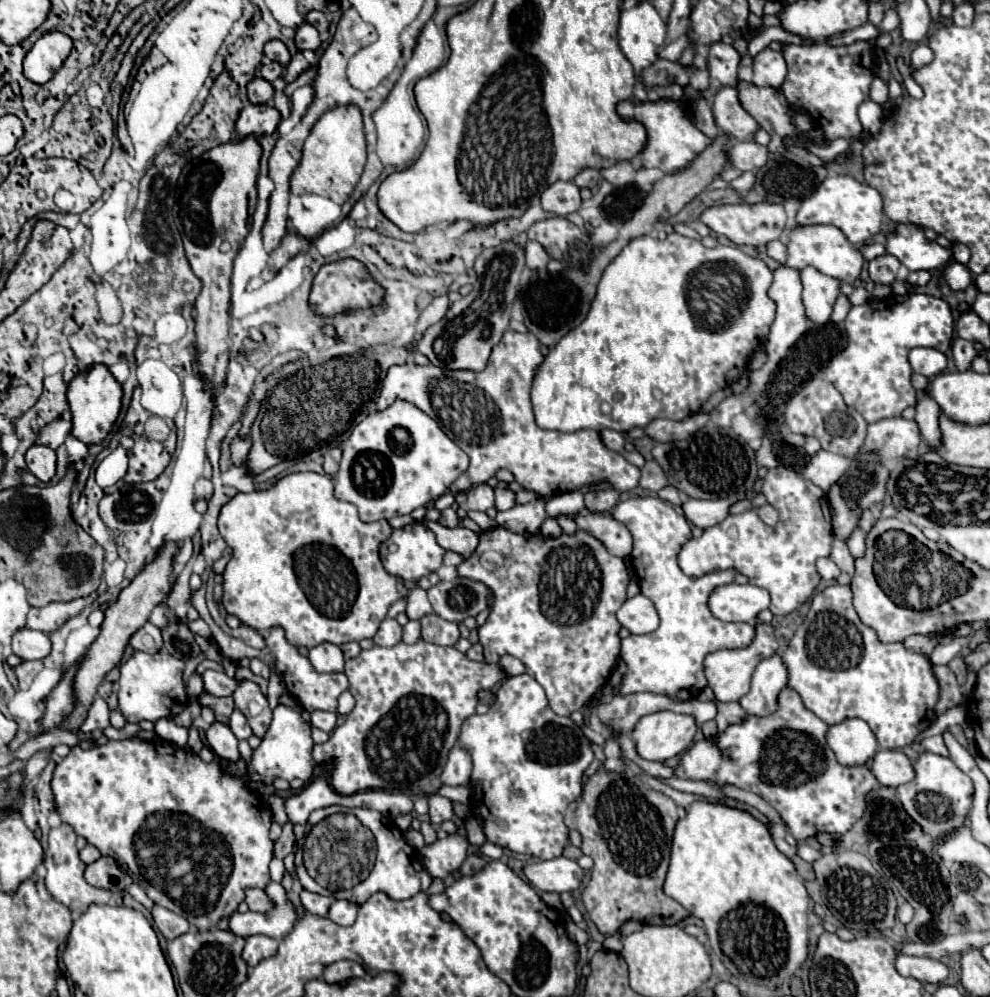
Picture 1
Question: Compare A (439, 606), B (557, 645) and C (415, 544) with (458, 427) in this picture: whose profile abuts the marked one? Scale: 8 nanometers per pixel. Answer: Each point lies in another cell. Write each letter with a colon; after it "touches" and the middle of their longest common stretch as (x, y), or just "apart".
A: apart
B: touches (516, 532)
C: apart

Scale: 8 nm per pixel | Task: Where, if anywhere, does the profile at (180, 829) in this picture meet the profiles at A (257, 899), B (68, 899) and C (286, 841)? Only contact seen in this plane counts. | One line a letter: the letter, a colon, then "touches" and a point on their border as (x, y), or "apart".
A: touches (251, 887)
B: touches (71, 827)
C: touches (272, 849)

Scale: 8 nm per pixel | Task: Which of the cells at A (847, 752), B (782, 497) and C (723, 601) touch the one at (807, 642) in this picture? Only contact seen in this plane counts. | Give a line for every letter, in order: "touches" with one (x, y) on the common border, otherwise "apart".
A: touches (865, 722)
B: touches (814, 593)
C: apart

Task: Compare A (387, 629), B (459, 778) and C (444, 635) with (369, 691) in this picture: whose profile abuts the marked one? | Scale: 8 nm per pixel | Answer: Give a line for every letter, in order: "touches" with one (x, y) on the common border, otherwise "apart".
A: touches (387, 646)
B: touches (446, 762)
C: touches (435, 643)

